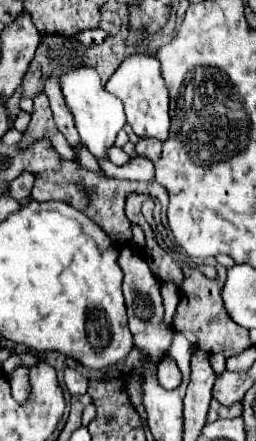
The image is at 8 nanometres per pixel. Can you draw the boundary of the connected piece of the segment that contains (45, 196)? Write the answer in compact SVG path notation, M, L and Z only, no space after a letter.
M64 160L60 172L52 172L48 176L40 174L34 184L34 200L68 202L70 206L82 210L90 220L94 220L112 238L112 242L116 246L126 246L132 238L130 220L124 214L124 200L126 200L128 192L132 192L130 180L112 180L112 178L100 176L92 170L82 170L82 168L78 170L76 162L72 162L72 160Z

